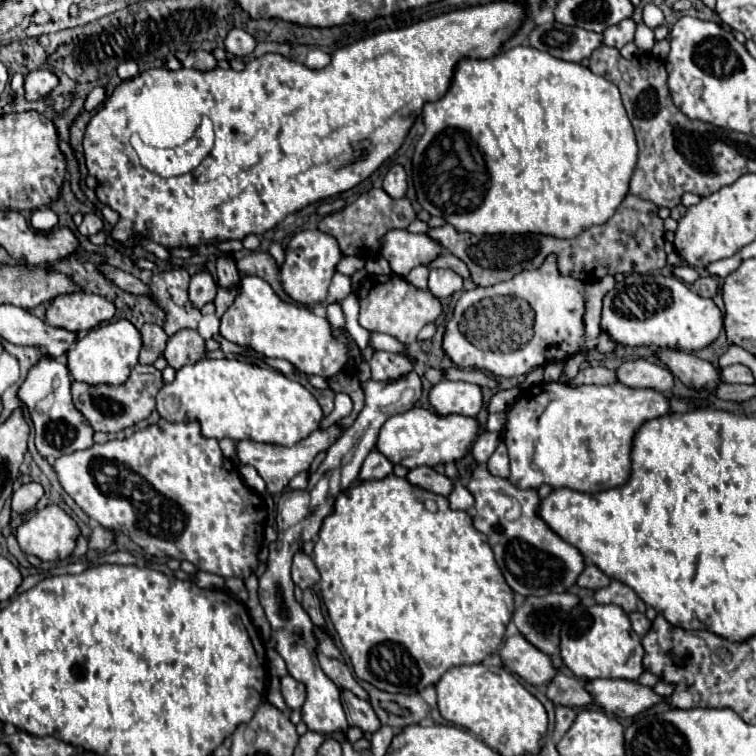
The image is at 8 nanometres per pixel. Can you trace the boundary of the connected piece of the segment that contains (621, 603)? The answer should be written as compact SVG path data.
M613 579L607 587L595 591L595 601L597 601L597 603L617 605L617 607L621 607L625 613L633 613L633 611L645 613L645 603L637 597L637 593L635 593L631 587L627 587L625 583L615 581L615 579Z

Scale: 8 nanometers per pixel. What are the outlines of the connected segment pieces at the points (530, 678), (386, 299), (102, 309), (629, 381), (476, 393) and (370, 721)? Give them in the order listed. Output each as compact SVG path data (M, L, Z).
M521 633L507 637L497 653L509 671L531 685L547 685L555 675L551 657L537 651Z
M389 273L389 275L375 275L361 281L357 289L357 299L361 305L359 323L369 331L379 331L397 337L403 343L413 343L417 333L423 325L433 323L441 315L441 301L431 295L427 289L417 289L405 277Z
M65 293L57 295L47 309L45 321L51 327L61 327L73 333L89 331L115 315L115 305L95 293Z
M645 359L621 363L615 369L615 377L627 387L649 387L661 393L669 393L673 389L673 373L667 367Z
M441 381L429 393L431 409L439 415L477 415L483 409L483 391L479 385L465 381Z
M341 691L341 701L343 701L345 715L347 715L351 727L359 727L365 733L375 733L377 729L381 729L381 723L367 701L357 699L349 691Z

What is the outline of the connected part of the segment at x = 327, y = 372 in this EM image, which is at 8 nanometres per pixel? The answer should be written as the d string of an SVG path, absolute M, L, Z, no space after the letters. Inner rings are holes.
M251 275L241 277L241 293L221 317L221 331L227 341L241 347L251 347L265 357L287 359L303 375L321 375L325 379L339 373L353 371L349 359L349 343L353 341L347 331L333 335L327 319L313 315L305 305L281 301L267 281Z

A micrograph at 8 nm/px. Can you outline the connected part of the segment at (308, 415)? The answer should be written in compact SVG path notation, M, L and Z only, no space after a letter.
M201 359L193 365L181 367L177 377L161 387L157 395L157 411L169 423L185 423L195 419L201 427L201 435L207 439L253 439L283 447L291 447L305 439L311 431L319 429L323 419L317 399L301 383L287 379L275 369L265 369L239 359Z

